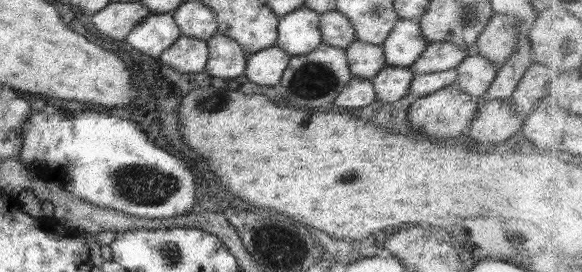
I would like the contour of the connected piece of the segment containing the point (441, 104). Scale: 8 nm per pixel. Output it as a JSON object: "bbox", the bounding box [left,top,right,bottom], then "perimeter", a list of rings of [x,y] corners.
{"bbox":[406,84,480,136],"perimeter":[[[456,84],[441,88],[436,92],[415,99],[406,112],[406,119],[410,128],[415,132],[421,130],[425,134],[439,134],[439,136],[457,136],[461,130],[467,132],[467,127],[476,116],[480,98],[472,97],[459,90]]]}

